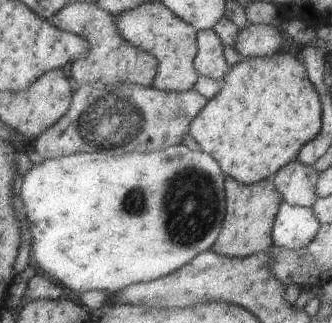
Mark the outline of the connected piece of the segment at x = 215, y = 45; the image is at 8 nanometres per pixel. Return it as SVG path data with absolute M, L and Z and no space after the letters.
M213 29L197 31L197 52L192 63L198 75L219 80L227 74L229 67L225 63L221 44Z

